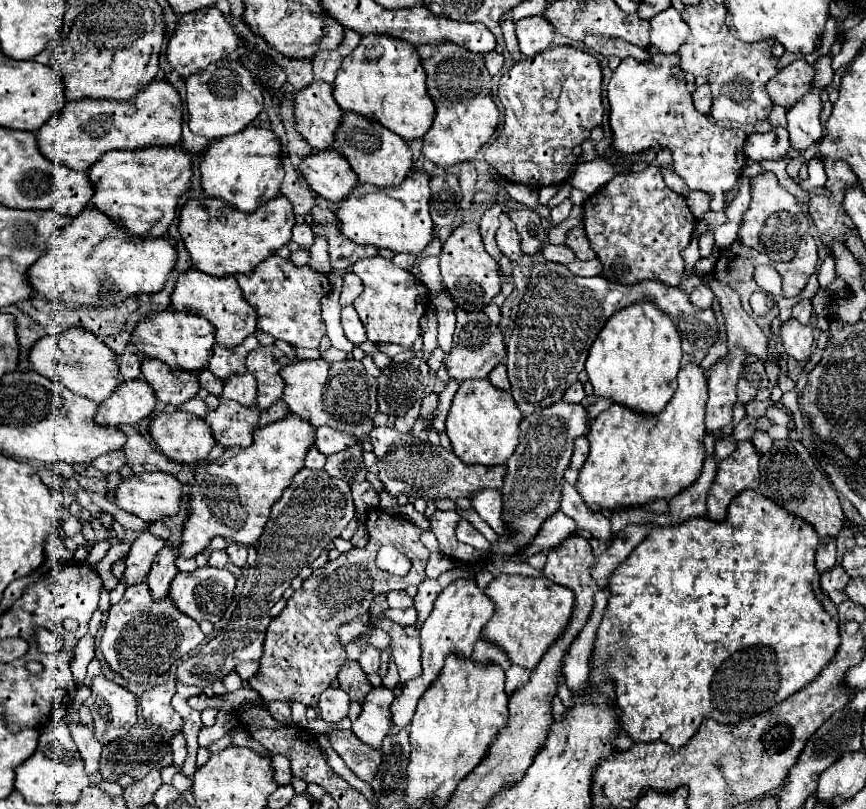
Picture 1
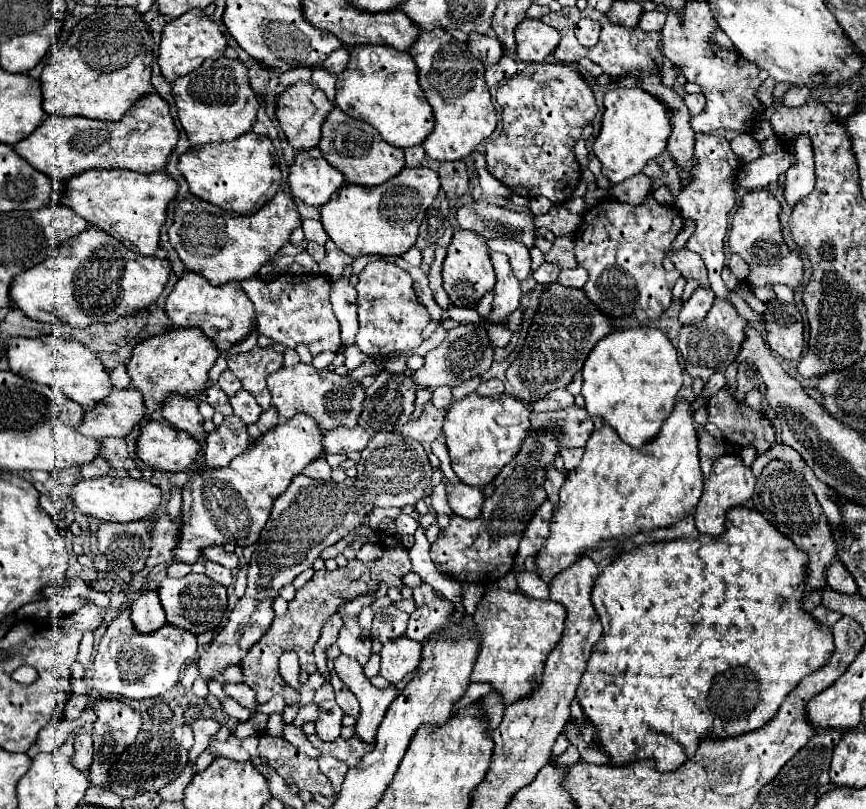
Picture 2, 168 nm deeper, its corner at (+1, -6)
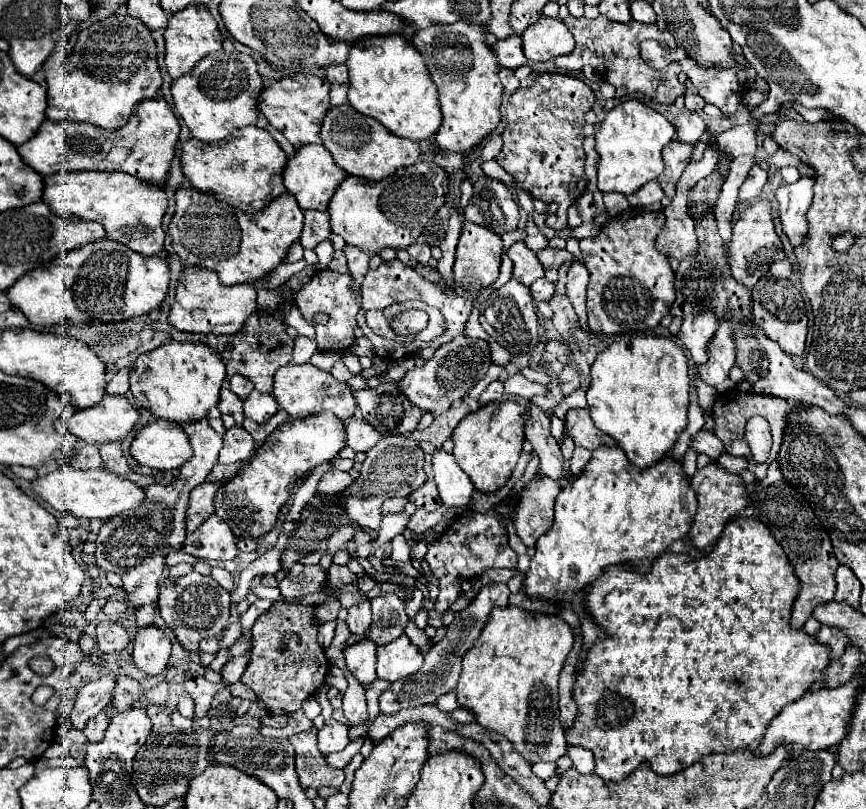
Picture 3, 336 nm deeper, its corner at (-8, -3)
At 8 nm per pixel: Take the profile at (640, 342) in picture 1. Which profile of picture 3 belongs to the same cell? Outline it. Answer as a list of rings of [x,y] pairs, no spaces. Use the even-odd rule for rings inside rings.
[[[637,334],[621,338],[597,354],[591,366],[587,402],[595,426],[609,434],[635,466],[651,466],[665,456],[687,426],[687,356],[671,338]]]

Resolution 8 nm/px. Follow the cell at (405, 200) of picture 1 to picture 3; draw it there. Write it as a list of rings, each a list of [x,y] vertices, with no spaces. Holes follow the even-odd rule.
[[[417,160],[381,182],[347,176],[329,202],[331,230],[367,256],[375,256],[385,248],[403,250],[417,242],[425,224],[445,204],[447,194],[449,174],[431,160]]]

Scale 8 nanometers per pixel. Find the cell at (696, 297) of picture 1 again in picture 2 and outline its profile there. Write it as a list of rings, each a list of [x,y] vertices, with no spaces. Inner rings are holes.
[[[698,287],[692,297],[684,303],[682,311],[680,311],[680,325],[694,325],[694,323],[700,323],[706,313],[710,311],[712,307],[712,301],[714,301],[714,291],[712,289],[704,289],[704,287]]]

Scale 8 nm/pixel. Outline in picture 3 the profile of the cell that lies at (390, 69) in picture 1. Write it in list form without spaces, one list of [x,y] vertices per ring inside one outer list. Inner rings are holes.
[[[399,34],[371,36],[353,44],[347,58],[347,68],[349,68],[349,104],[355,110],[379,120],[389,132],[393,132],[399,138],[411,138],[413,142],[421,142],[437,134],[441,126],[437,86],[433,84],[421,54],[411,42],[407,44],[405,36],[399,36]]]

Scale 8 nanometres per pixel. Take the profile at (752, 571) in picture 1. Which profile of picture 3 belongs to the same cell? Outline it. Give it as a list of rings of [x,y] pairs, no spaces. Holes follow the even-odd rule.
[[[755,518],[731,520],[725,526],[713,552],[699,560],[691,560],[691,556],[687,556],[687,554],[663,554],[653,562],[649,572],[637,572],[637,570],[633,570],[631,564],[609,566],[601,574],[601,582],[597,580],[591,584],[591,588],[587,590],[587,598],[585,598],[589,614],[593,616],[593,620],[597,624],[601,624],[607,630],[609,638],[599,642],[595,648],[591,648],[587,652],[583,672],[577,676],[577,682],[573,686],[573,700],[575,700],[579,712],[575,718],[575,728],[565,732],[567,744],[569,746],[585,746],[585,748],[593,750],[595,774],[605,780],[615,782],[615,780],[627,778],[641,762],[649,762],[653,772],[657,772],[661,776],[671,776],[671,774],[695,764],[705,754],[745,748],[753,742],[759,742],[763,738],[769,722],[781,712],[781,708],[785,704],[801,698],[811,688],[811,684],[821,678],[821,670],[827,668],[831,662],[829,646],[817,642],[817,638],[809,636],[805,630],[791,626],[789,614],[791,614],[797,594],[799,594],[799,580],[795,576],[793,566],[789,564],[787,554],[777,544],[777,540],[769,532],[769,528]]]

